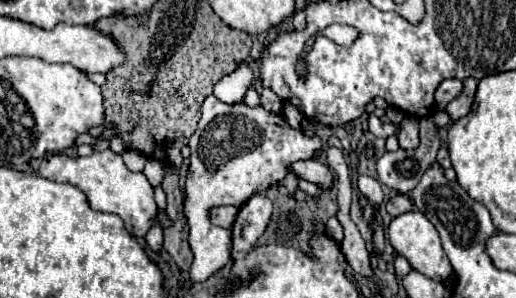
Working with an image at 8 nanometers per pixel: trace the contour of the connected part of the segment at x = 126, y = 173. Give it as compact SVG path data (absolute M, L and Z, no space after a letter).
M111 150L93 152L87 158L71 158L65 154L49 154L39 174L53 182L67 182L83 190L89 198L89 204L93 210L99 212L113 212L123 218L125 228L135 238L145 238L145 234L151 230L151 226L157 220L157 204L153 200L153 186L149 184L147 176L143 172L131 172L125 164L121 154L115 154Z

